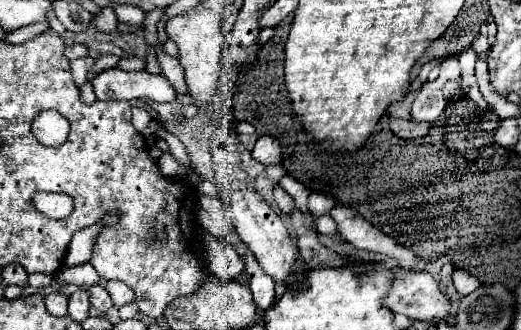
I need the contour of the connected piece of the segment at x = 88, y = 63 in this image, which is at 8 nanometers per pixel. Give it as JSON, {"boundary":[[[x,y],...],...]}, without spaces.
{"boundary":[[[82,57],[72,63],[72,71],[74,71],[74,79],[78,87],[82,87],[88,81],[88,71],[92,69],[92,65],[94,65],[92,57]]]}

